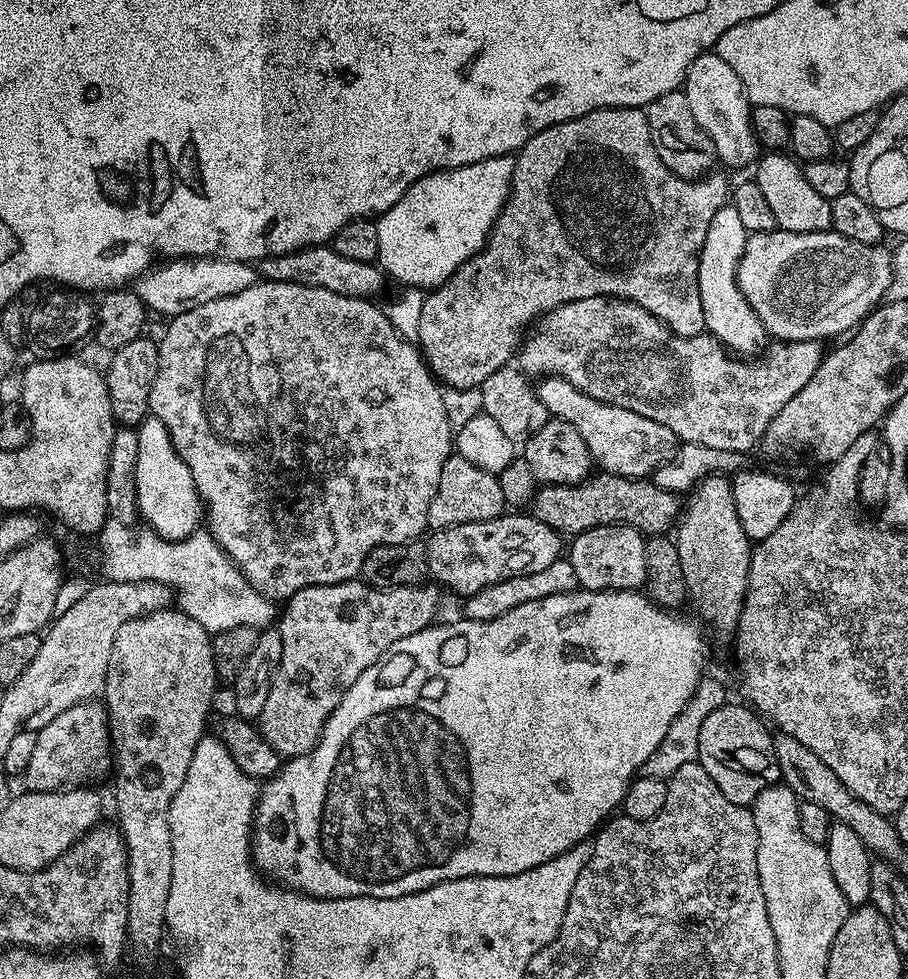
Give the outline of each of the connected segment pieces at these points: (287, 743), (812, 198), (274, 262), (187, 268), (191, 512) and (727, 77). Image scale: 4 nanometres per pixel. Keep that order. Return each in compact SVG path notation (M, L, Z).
M357 578L347 580L341 584L310 584L308 587L298 590L294 595L289 596L282 604L284 613L281 616L279 613L278 616L280 661L276 663L272 674L272 685L266 694L266 704L262 706L258 717L258 731L264 737L264 740L270 742L272 749L279 752L281 757L284 758L301 756L302 753L308 752L316 744L317 740L320 739L320 732L324 729L325 722L328 721L330 714L338 706L338 702L342 702L346 690L350 686L354 686L358 674L362 674L362 670L366 670L381 654L387 652L390 646L394 646L394 642L406 638L410 634L416 634L418 630L428 628L433 624L437 619L436 607L440 604L440 595L442 595L441 589L428 582L411 584L410 586L398 586L397 588L374 588L372 585L366 584L363 580Z
M780 150L765 151L755 168L756 185L758 190L762 190L766 203L770 205L770 211L774 213L777 229L786 232L827 232L831 229L832 202L822 198L818 190L810 187L803 167L791 155Z
M313 244L310 248L299 248L297 252L267 256L265 260L259 261L258 272L265 280L289 280L295 284L330 290L334 294L361 298L375 297L375 292L386 281L385 273L375 263L350 262L350 258L342 258L342 254L338 254L328 244Z
M202 256L168 258L145 268L134 280L134 291L142 298L149 313L161 312L164 318L186 314L194 306L214 302L232 293L238 293L257 283L258 272L251 263L242 260L213 260Z
M149 414L140 421L136 442L134 487L139 519L144 519L150 526L148 528L162 540L186 539L202 524L200 496L193 486L193 478L186 462L182 462L168 438L168 431L154 415Z
M709 50L694 58L684 79L682 91L686 102L690 102L694 122L698 122L698 126L702 126L706 134L710 134L710 142L714 142L714 150L721 165L744 168L757 159L758 141L756 132L752 129L752 108L748 96L738 74L734 74L734 70L726 66L726 62L716 51Z

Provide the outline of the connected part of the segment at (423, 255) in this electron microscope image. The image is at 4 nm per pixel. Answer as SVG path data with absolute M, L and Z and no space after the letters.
M511 155L485 158L482 162L474 162L461 168L432 172L411 184L406 194L402 194L402 198L398 198L398 202L394 202L390 210L380 213L376 220L378 232L376 260L379 267L391 279L393 276L400 286L431 290L447 282L456 269L462 267L473 254L484 247L494 222L504 211L508 192L512 189L513 163Z

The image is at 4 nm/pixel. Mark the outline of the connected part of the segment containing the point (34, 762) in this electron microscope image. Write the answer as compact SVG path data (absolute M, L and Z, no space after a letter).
M85 702L62 710L52 722L36 733L34 750L22 773L23 787L29 792L54 792L96 780L110 768L108 713L103 703Z

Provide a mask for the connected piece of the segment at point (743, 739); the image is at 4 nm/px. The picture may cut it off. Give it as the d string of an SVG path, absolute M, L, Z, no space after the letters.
M726 702L718 710L706 714L706 722L702 722L702 730L698 734L698 763L706 770L706 774L710 774L710 778L714 778L714 786L718 786L718 790L722 790L722 794L726 794L726 798L730 798L730 802L751 806L755 804L758 794L762 794L762 790L766 790L770 785L780 780L780 767L778 766L778 758L776 757L776 741L773 733L768 733L769 725L751 707L745 706L743 703L740 704Z

